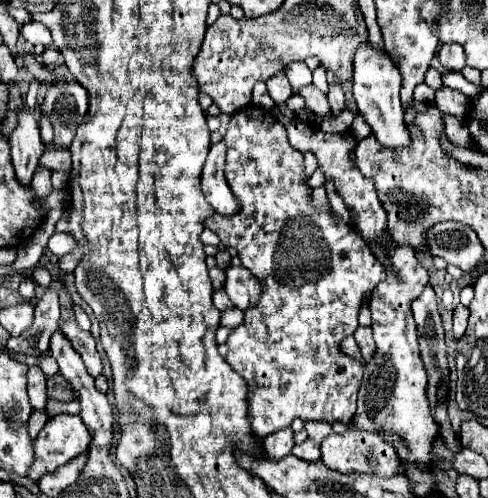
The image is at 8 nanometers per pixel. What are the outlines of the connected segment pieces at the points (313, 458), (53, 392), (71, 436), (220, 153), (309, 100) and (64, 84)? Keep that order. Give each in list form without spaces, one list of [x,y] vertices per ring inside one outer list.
[[[308,438],[306,442],[294,446],[292,454],[298,456],[298,458],[302,458],[302,460],[306,460],[306,462],[318,462],[318,460],[320,460],[320,448],[318,448],[318,444],[316,444],[314,440],[310,440],[310,438]]]
[[[56,372],[52,378],[46,378],[46,406],[42,408],[42,412],[46,416],[50,416],[48,414],[48,402],[50,400],[58,400],[58,402],[64,402],[64,404],[74,400],[74,388],[60,372]]]
[[[60,414],[50,418],[34,442],[34,462],[26,476],[36,482],[44,474],[84,454],[90,442],[92,434],[80,416]]]
[[[224,142],[212,144],[202,170],[202,192],[220,216],[234,216],[240,210],[240,204],[224,178],[224,160],[226,160]]]
[[[314,84],[296,90],[296,94],[300,94],[300,96],[306,100],[306,106],[308,106],[314,114],[320,114],[320,116],[328,116],[328,114],[332,114],[326,96],[324,96]]]
[[[76,80],[54,82],[46,92],[46,102],[42,104],[42,114],[52,120],[54,126],[54,144],[58,148],[68,148],[76,134],[84,114],[88,110],[88,94]]]

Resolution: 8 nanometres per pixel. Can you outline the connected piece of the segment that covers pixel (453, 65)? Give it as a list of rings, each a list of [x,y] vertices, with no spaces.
[[[442,44],[438,50],[438,60],[446,70],[462,70],[466,66],[464,48],[460,44]]]

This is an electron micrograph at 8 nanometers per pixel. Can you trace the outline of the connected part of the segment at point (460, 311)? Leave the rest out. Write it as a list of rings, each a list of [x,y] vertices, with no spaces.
[[[462,304],[456,306],[454,310],[454,338],[462,338],[464,332],[466,332],[466,324],[468,324],[469,309]]]

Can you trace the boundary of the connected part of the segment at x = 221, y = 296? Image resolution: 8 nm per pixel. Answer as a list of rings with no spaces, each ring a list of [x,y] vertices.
[[[214,290],[212,300],[214,300],[214,306],[216,306],[218,310],[228,310],[228,308],[234,308],[234,306],[232,306],[232,300],[228,298],[228,294],[226,294],[224,290]]]

